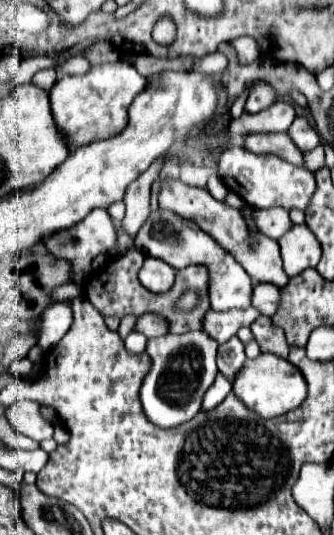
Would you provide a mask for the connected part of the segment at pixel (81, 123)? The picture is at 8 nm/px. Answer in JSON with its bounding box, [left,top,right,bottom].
[50,61,146,153]

